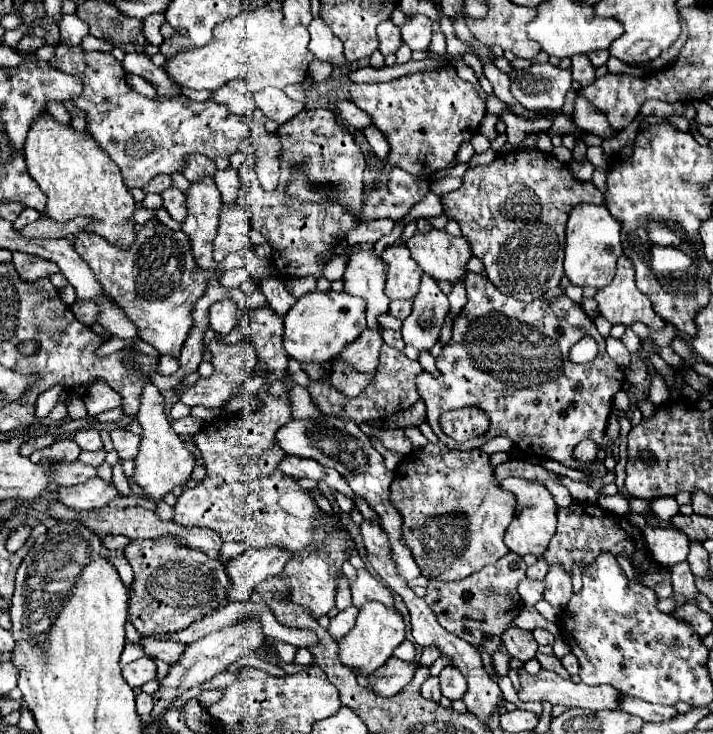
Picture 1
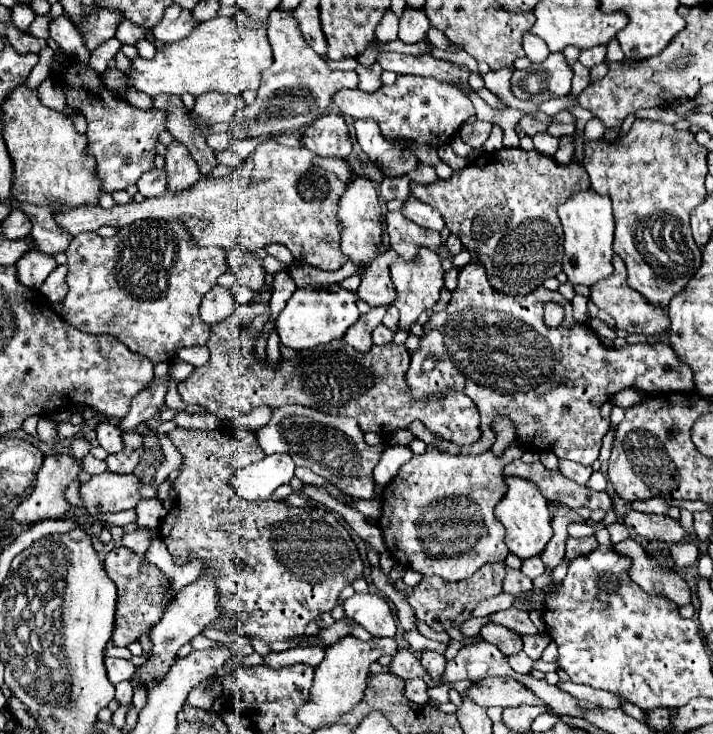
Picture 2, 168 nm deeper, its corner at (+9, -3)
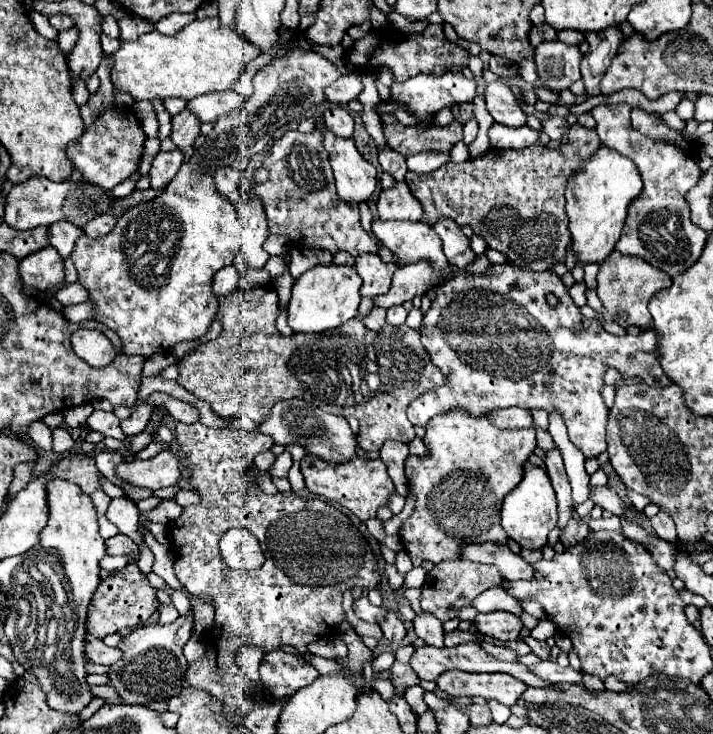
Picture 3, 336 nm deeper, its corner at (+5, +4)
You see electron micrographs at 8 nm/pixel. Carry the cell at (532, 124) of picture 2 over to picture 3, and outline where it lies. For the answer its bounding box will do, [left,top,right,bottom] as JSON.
[543,116,565,140]

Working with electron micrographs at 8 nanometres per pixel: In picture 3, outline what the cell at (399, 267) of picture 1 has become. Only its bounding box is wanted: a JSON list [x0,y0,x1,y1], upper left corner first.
[355,254,397,298]

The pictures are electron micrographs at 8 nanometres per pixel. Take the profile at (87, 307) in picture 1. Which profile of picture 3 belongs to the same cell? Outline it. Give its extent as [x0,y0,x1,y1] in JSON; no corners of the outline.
[71,44,355,358]

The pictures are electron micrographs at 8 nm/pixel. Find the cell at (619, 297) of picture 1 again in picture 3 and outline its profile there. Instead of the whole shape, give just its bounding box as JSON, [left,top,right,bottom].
[597,252,671,330]

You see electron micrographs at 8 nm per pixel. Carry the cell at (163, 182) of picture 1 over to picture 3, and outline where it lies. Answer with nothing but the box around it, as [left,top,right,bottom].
[149,150,183,188]

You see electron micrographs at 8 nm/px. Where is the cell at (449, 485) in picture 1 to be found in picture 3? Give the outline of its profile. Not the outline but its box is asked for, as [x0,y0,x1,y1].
[399,410,547,566]

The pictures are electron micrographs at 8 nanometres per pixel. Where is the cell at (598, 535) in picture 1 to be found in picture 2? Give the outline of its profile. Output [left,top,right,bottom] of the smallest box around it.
[565,535,597,561]

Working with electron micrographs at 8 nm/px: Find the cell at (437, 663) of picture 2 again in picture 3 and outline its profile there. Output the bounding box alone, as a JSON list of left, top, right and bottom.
[413,612,443,648]

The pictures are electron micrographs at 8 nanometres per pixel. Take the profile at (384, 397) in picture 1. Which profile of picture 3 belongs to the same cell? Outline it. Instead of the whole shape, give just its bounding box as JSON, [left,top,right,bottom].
[177,286,447,450]

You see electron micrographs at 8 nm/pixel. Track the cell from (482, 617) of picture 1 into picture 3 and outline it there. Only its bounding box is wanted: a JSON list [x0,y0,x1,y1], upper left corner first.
[419,560,503,622]

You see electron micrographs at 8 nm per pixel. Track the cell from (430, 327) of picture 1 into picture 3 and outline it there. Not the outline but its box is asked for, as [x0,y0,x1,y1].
[373,220,449,272]

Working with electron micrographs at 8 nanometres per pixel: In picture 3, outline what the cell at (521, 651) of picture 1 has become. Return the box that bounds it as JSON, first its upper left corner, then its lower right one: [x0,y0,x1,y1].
[475,612,523,642]

